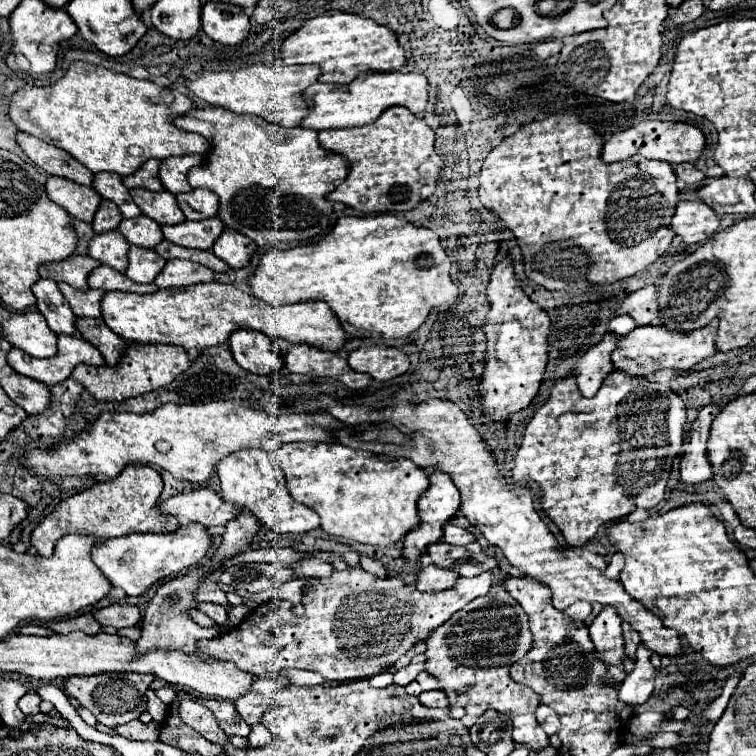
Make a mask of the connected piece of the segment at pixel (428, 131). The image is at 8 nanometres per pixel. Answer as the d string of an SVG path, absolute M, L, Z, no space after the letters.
M401 106L389 108L371 126L319 132L319 144L323 148L343 154L349 160L347 178L327 198L363 214L413 210L435 192L443 168L443 160L437 156L433 142L433 128Z

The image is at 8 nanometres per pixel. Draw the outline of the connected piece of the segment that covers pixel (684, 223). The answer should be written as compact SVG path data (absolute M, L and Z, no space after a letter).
M681 200L673 214L671 228L685 244L699 244L719 230L719 216L705 202Z

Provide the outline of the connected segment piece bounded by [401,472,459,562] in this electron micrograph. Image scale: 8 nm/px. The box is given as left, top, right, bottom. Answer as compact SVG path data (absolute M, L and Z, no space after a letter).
M433 472L427 492L419 498L419 528L407 534L403 542L403 560L419 562L425 548L443 536L443 526L459 510L459 490L443 472Z

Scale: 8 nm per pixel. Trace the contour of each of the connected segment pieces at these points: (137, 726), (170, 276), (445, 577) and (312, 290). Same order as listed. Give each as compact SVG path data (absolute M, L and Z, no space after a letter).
M133 720L125 726L117 726L115 728L119 736L125 736L129 740L159 740L159 724L157 722L149 722L143 724L141 720Z
M169 260L155 278L155 284L159 288L179 288L179 286L187 288L199 282L213 282L213 280L215 272L201 264L195 264L191 260Z
M433 564L421 568L419 576L417 576L417 590L419 592L443 592L449 590L451 586L455 586L459 574L453 570L445 570L445 568L437 568Z
M391 214L343 216L337 220L335 228L315 244L269 250L253 278L249 278L249 286L253 296L269 302L271 306L325 300L351 338L405 338L425 322L435 306L453 304L457 300L459 290L449 278L449 268L451 262L441 240L429 228L415 226L405 218Z

